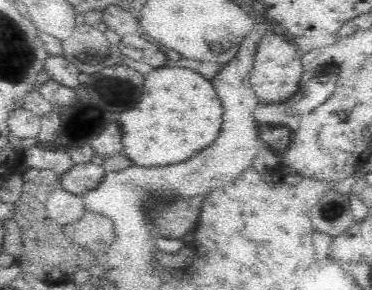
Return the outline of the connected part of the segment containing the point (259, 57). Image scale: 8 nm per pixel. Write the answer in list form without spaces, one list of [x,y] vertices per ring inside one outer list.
[[[274,31],[263,35],[256,51],[255,60],[250,73],[250,85],[261,101],[276,104],[290,99],[297,90],[297,83],[304,72],[299,61],[297,48],[283,31]]]

